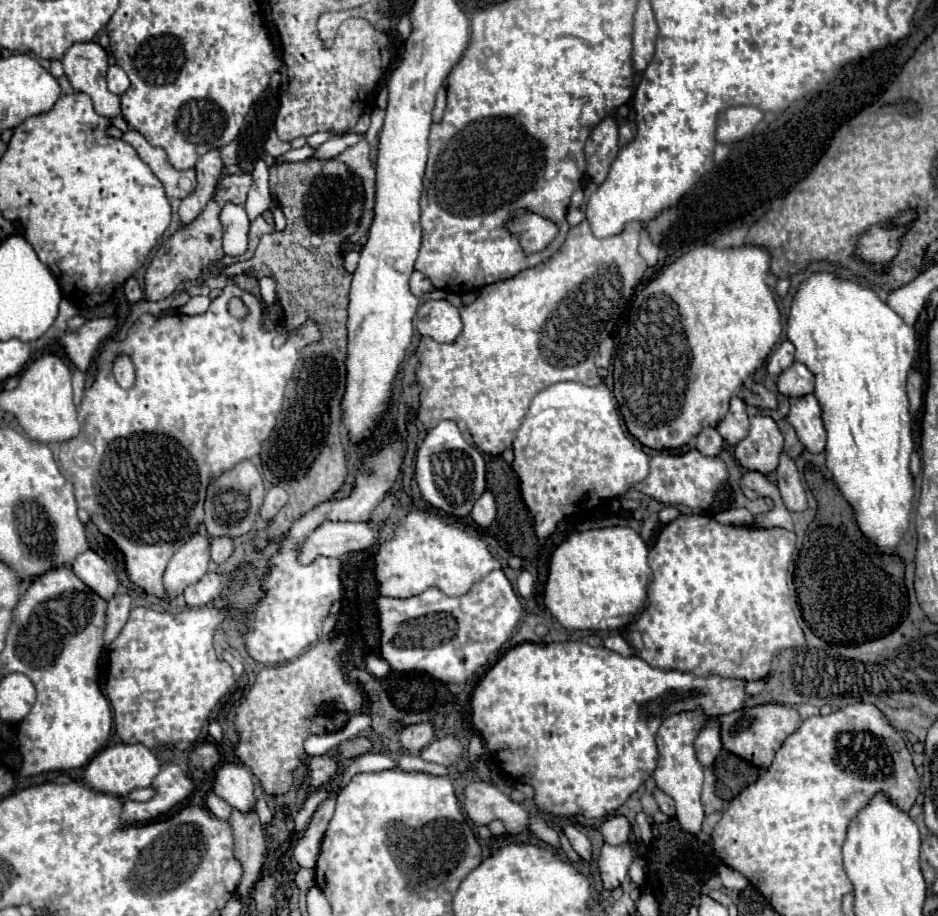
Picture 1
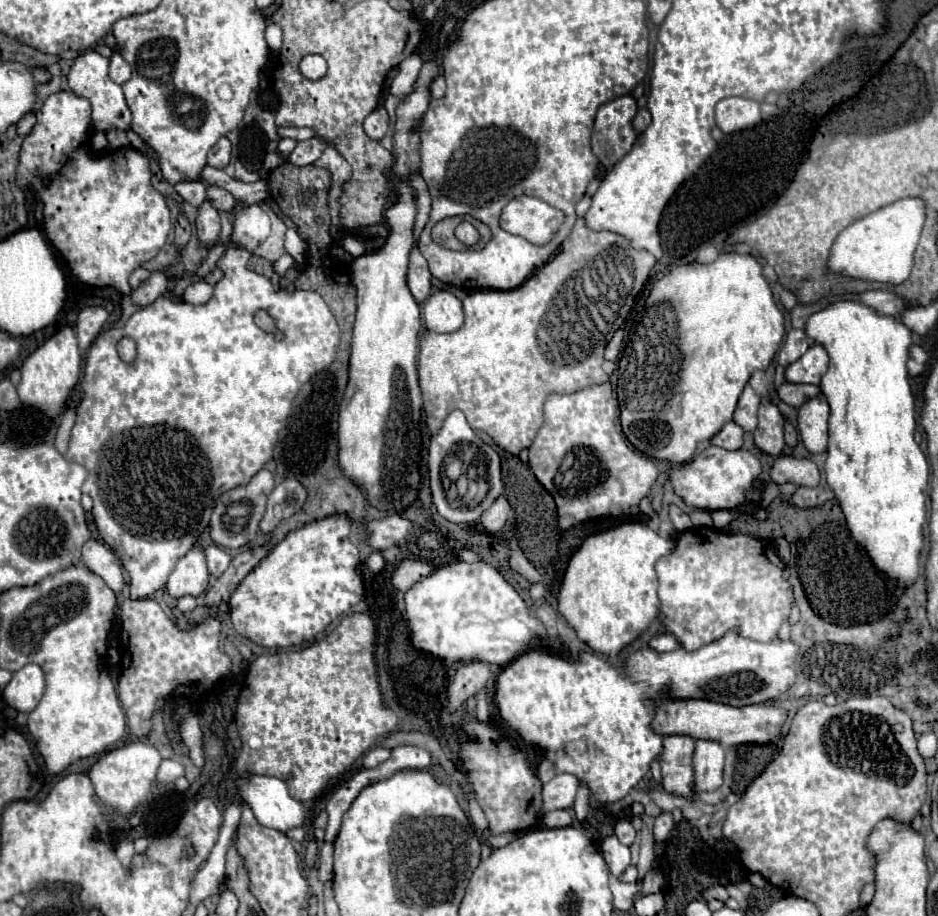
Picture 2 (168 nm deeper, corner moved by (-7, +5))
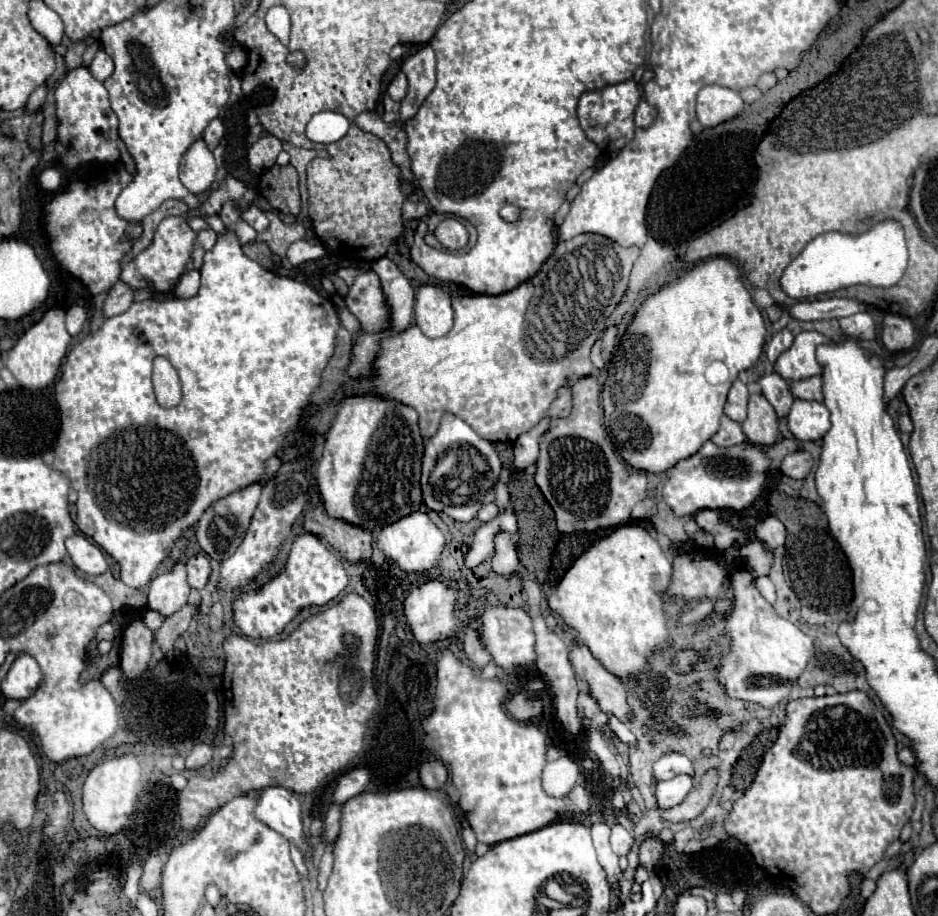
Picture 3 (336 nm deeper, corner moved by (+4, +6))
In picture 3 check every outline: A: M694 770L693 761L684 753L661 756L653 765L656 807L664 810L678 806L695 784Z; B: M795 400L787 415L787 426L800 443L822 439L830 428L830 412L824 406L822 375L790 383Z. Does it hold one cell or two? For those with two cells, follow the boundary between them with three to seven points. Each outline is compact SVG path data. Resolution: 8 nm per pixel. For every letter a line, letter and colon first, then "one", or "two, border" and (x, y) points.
A: two, border (692, 776), (689, 774), (678, 774), (656, 782)
B: two, border (795, 399), (797, 397), (813, 399), (822, 403)

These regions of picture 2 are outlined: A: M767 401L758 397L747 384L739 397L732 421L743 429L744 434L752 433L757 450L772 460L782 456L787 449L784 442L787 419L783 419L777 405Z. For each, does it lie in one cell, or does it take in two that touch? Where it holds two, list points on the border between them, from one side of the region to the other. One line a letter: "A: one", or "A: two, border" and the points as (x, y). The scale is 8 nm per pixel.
A: two, border (763, 400), (757, 409), (757, 424), (751, 432)

